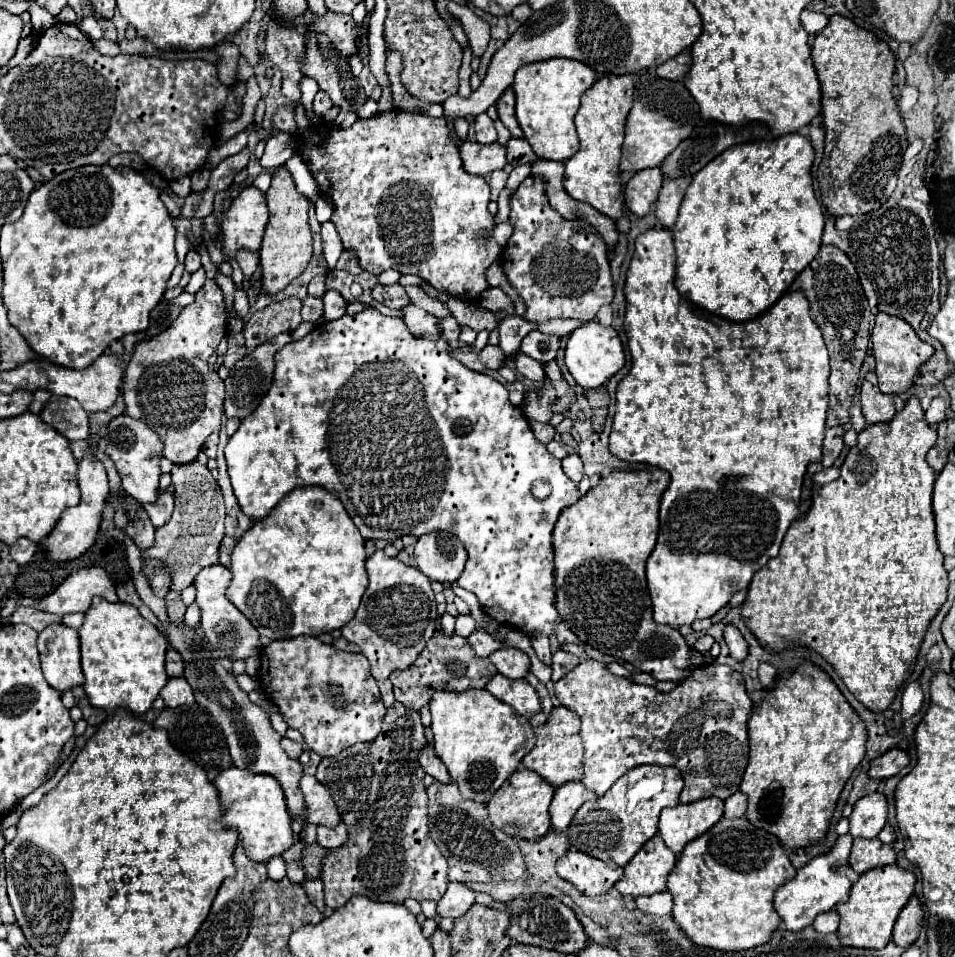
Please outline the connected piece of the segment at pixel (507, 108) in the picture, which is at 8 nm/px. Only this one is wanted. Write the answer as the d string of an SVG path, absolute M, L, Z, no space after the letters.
M508 88L496 102L496 108L498 108L498 118L502 120L502 124L510 130L512 136L520 138L522 136L522 130L516 122L516 116L514 116L514 90Z

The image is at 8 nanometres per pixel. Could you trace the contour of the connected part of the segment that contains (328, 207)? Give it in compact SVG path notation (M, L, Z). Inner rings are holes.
M322 196L316 202L316 218L318 218L318 222L328 222L330 216L332 216L332 202L330 202L330 198Z

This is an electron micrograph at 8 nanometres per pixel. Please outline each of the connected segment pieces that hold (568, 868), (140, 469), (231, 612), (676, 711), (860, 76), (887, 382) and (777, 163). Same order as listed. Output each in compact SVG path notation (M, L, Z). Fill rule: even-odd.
M568 850L558 860L556 872L560 878L572 882L584 896L606 894L624 876L624 868L606 864L578 850Z
M120 414L110 420L106 428L106 456L114 462L120 478L122 488L128 496L138 500L140 504L154 502L154 494L158 494L158 478L160 478L160 458L162 458L162 442L154 430L146 426L146 422Z
M212 564L196 574L194 588L196 588L196 604L200 608L200 624L212 648L224 650L224 656L228 660L246 660L250 656L260 654L260 634L248 622L248 618L242 616L240 610L234 610L234 604L226 600L224 590L228 582L230 582L230 570L222 564Z
M588 658L560 678L554 692L558 702L582 720L582 784L598 796L606 794L622 774L642 764L676 766L684 774L682 804L708 796L726 800L740 788L748 762L746 720L752 712L752 700L746 694L742 674L730 666L698 666L674 690L662 693L655 687L614 676L604 664Z
M834 14L828 26L814 38L812 60L822 90L822 124L826 132L824 158L816 172L822 204L834 218L866 214L882 206L894 192L896 172L908 146L892 96L896 56L884 40Z
M886 312L876 314L876 324L872 330L872 356L876 358L876 376L882 392L886 394L906 392L912 386L920 364L924 364L932 354L934 348L922 342L906 320L898 316L890 316Z
M790 132L790 134L782 134L778 138L772 138L772 140L758 140L758 142L746 142L746 144L730 146L718 158L708 162L698 174L694 174L694 178L692 178L692 182L690 182L684 198L682 198L678 220L672 228L674 246L676 246L676 288L686 300L690 300L690 302L694 302L694 304L718 314L718 316L730 318L734 322L746 322L746 320L762 314L764 310L768 310L788 290L792 280L818 254L820 238L822 238L822 230L824 230L824 214L822 214L822 208L820 208L820 204L814 196L814 190L812 190L812 176L810 176L812 162L814 162L814 148L812 148L810 140L798 132Z

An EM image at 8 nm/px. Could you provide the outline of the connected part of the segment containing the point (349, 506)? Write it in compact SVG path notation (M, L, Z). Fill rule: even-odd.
M366 308L354 316L342 316L332 322L318 324L308 336L304 336L298 342L288 342L282 350L274 354L276 368L274 368L274 382L268 390L268 394L262 398L254 414L250 418L244 418L238 432L228 440L226 444L226 462L230 470L230 480L234 494L242 506L242 510L250 518L264 518L270 514L270 510L280 502L282 496L286 496L290 490L300 488L300 486L322 486L328 492L334 492L340 502L346 506L346 512L358 526L360 534L366 540L394 540L402 538L406 534L414 536L424 536L434 530L448 530L452 532L466 548L468 552L468 562L462 572L462 576L456 580L464 590L470 590L476 594L480 606L484 608L486 616L496 620L502 626L508 626L512 630L518 630L522 634L546 634L552 636L556 628L556 620L560 618L556 610L556 586L554 586L554 562L552 562L552 528L558 520L558 514L562 508L568 508L578 502L580 494L576 484L564 474L562 462L554 458L546 444L538 442L528 428L528 420L524 414L518 410L508 400L508 390L494 380L492 376L474 372L466 366L462 366L456 358L448 354L448 342L440 338L438 342L426 340L426 338L416 338L410 334L408 326L402 322L402 318L388 318L382 316L374 308ZM534 482L548 482L552 492L548 498L540 500L532 496L532 486Z

